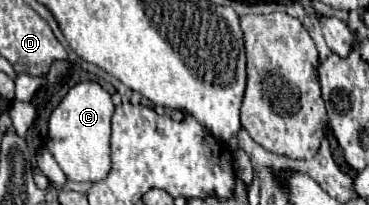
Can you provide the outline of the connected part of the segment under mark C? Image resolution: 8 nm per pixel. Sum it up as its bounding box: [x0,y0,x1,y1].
[46,81,114,181]

